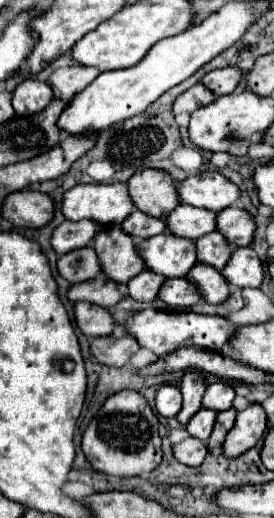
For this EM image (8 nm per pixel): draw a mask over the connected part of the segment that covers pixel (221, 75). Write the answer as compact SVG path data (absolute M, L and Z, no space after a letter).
M225 67L225 69L215 69L211 73L207 73L201 83L215 95L215 97L221 97L221 95L229 95L237 83L241 79L241 71L237 67Z

